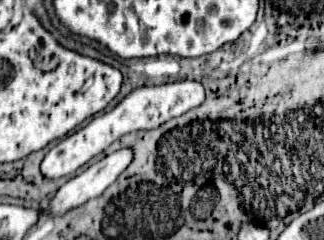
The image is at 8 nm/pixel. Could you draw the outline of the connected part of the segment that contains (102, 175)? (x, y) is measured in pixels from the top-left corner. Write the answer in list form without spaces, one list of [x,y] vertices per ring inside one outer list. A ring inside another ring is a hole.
[[[120,148],[108,156],[104,156],[100,162],[86,168],[76,178],[68,180],[56,196],[48,204],[48,212],[52,214],[64,214],[70,208],[76,208],[90,198],[100,196],[132,162],[134,152],[132,148]]]

